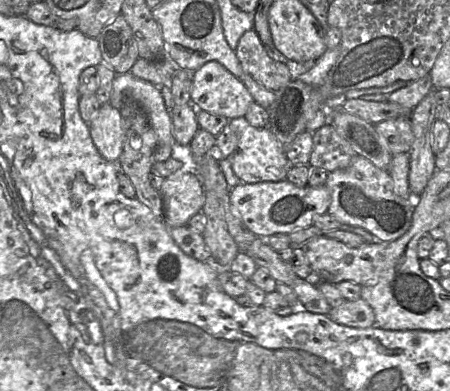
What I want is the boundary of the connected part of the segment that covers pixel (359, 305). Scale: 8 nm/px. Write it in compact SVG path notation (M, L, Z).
M363 299L347 300L338 307L331 308L327 316L336 323L356 327L375 327L375 313Z

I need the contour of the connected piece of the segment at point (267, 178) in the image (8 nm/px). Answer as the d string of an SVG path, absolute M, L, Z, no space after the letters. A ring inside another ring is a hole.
M245 117L231 119L228 123L238 136L237 147L231 155L231 165L240 183L278 182L286 179L291 164L283 147L268 127L255 128Z

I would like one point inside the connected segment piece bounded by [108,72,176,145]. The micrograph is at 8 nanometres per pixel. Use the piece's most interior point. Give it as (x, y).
(126, 86)

